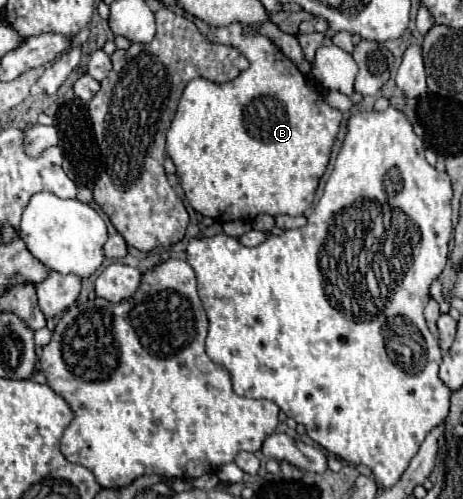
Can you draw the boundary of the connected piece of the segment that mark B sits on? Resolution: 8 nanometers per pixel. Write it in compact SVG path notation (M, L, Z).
M234 22L230 26L210 28L208 40L214 40L214 42L226 44L226 46L234 46L236 50L240 50L248 58L250 66L248 66L248 70L244 74L240 74L238 78L234 78L234 80L230 80L226 84L214 84L210 80L200 80L198 78L198 80L188 82L188 86L182 92L176 116L174 116L172 126L168 130L168 136L166 136L166 150L168 150L170 158L176 164L176 174L180 178L180 184L182 184L182 190L184 190L188 202L192 204L192 208L196 212L200 212L204 216L210 216L214 220L220 220L220 222L228 222L228 220L248 220L248 222L252 222L260 214L270 214L270 216L278 216L278 214L300 216L300 214L304 214L304 210L314 200L314 194L316 194L316 188L318 188L318 182L320 182L322 174L326 172L326 166L328 166L328 160L330 160L330 152L332 152L334 140L336 140L340 124L342 124L342 112L332 108L326 102L326 96L322 92L316 92L312 82L298 70L298 66L294 62L290 62L266 36L260 36L260 34L244 36L242 34L242 26L238 22Z

